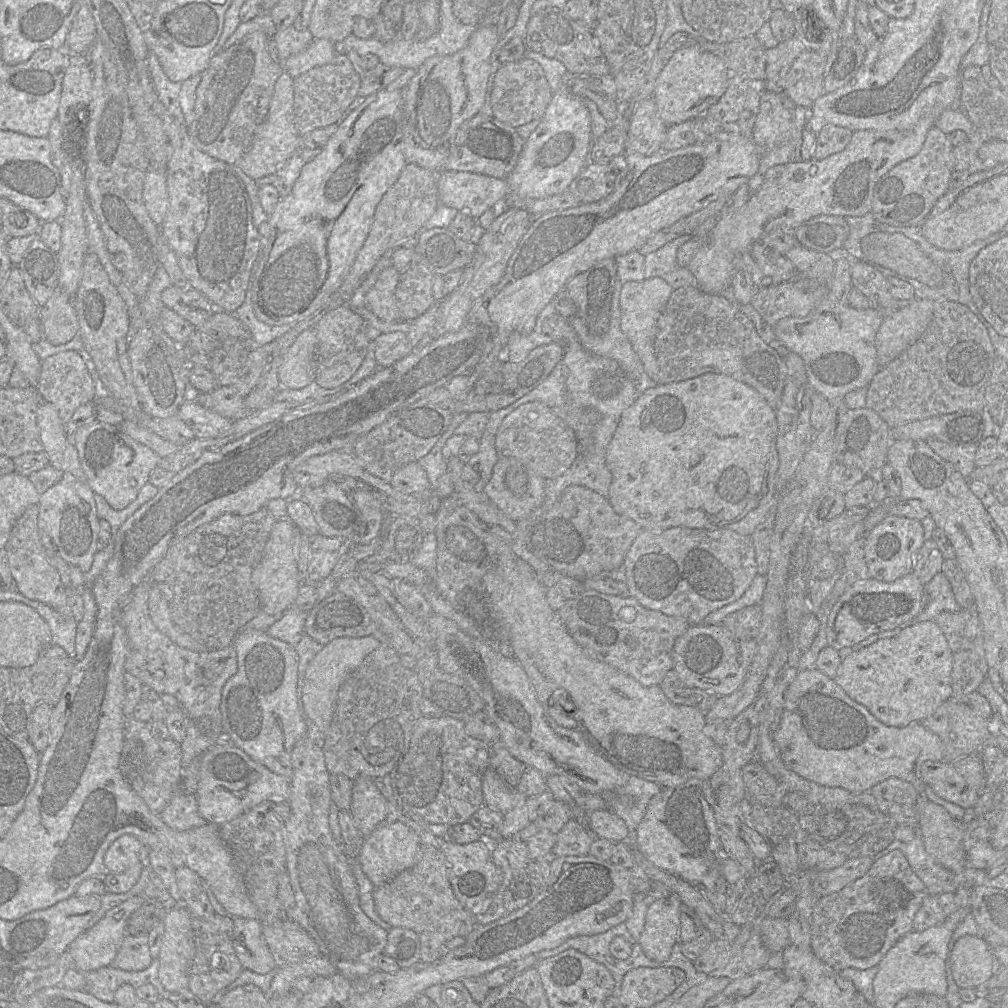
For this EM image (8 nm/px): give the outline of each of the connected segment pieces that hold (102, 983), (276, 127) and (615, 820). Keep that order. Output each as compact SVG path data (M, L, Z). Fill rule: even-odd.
M153 959L150 966L142 971L126 971L105 966L83 973L86 980L85 990L101 1001L113 1003L116 990L123 984L130 984L135 989L144 984L152 984L161 998L176 1004L178 993L164 988L158 978L158 969L158 959Z
M283 71L275 83L265 120L256 129L249 150L236 163L245 174L254 180L274 173L302 144L293 123L293 105L293 78Z
M608 808L589 813L585 825L597 838L605 838L614 843L628 839L628 829L624 820Z

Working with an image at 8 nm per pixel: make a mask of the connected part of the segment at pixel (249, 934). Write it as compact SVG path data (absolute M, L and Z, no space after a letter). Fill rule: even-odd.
M232 918L233 946L243 968L266 974L276 967L275 960L264 940L258 919Z

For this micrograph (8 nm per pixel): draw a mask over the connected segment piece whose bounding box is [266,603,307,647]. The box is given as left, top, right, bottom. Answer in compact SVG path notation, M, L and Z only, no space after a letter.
M294 603L284 612L282 618L267 629L267 634L295 647L304 636L306 612Z

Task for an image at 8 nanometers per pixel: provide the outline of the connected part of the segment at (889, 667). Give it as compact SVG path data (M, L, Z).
M935 620L905 627L894 637L874 642L843 659L835 682L886 726L921 722L951 698L953 655Z

